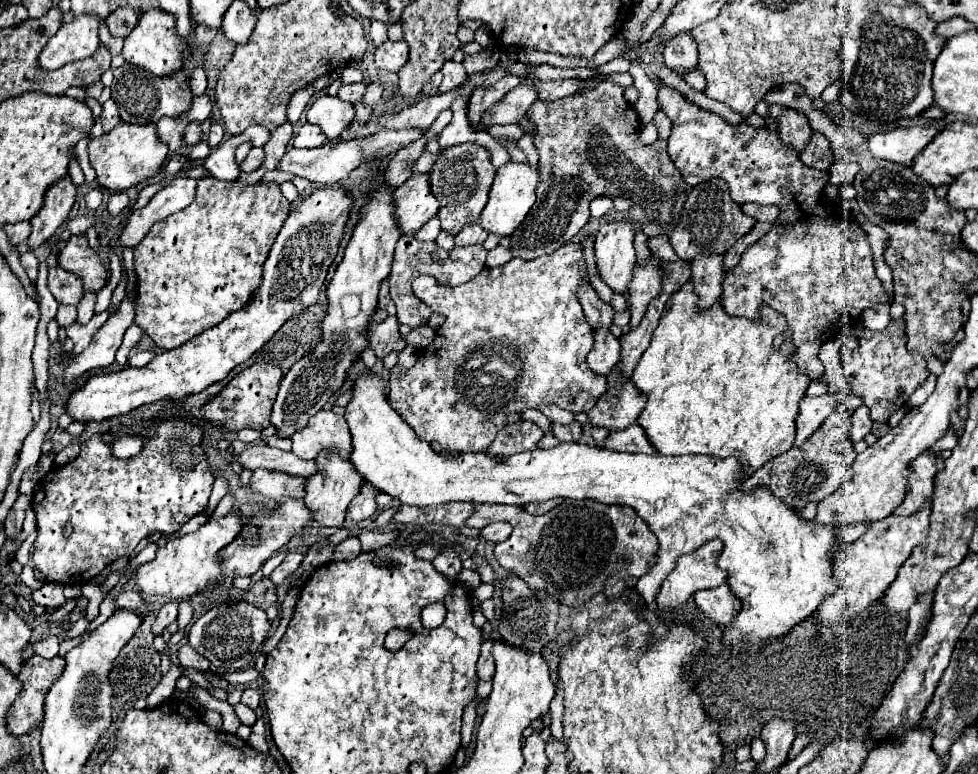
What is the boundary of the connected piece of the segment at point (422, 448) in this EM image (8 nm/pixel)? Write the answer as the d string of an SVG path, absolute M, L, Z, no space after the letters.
M366 370L354 380L352 400L346 406L344 414L346 424L352 432L352 462L356 470L368 480L372 486L382 492L398 498L408 506L436 506L456 500L470 500L478 504L516 504L524 506L528 502L550 500L556 496L584 500L592 498L602 504L622 504L632 506L640 518L650 526L650 530L660 540L660 552L656 566L644 574L636 590L644 596L648 606L654 604L654 598L660 592L662 582L672 572L676 558L694 552L702 544L720 538L724 542L720 566L728 572L728 586L732 594L742 602L740 614L732 620L732 624L724 630L724 644L732 648L732 652L756 652L762 644L776 636L784 636L792 626L808 618L828 596L832 596L838 588L834 578L834 560L832 560L832 544L838 534L838 526L834 524L818 524L814 520L804 520L796 510L792 510L782 498L774 496L768 486L756 486L756 490L742 490L744 466L736 458L714 458L714 456L648 456L648 454L626 454L614 452L598 446L584 446L576 442L558 444L550 450L534 450L520 452L508 458L494 458L480 454L460 454L456 458L446 458L436 454L428 442L420 440L416 432L400 418L400 414L390 406L388 396L384 392L384 380L380 374Z

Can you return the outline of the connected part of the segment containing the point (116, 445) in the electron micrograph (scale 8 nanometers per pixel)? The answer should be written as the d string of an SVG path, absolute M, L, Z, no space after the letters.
M126 434L126 436L114 438L112 444L110 444L110 448L112 448L112 454L114 454L116 458L130 458L130 456L140 454L146 444L148 444L148 438Z

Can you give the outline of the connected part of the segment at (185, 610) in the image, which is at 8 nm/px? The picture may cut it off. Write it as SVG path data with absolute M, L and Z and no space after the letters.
M190 600L182 601L179 604L178 610L178 628L179 630L184 630L184 628L190 623L193 615L193 608L191 606Z

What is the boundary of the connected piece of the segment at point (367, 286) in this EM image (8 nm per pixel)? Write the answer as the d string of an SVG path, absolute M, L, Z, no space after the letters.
M372 180L368 190L368 202L360 208L360 218L352 230L352 238L344 250L344 258L338 264L334 278L326 290L330 304L328 314L322 322L322 344L314 346L312 354L306 354L300 362L296 362L290 372L280 380L280 390L272 410L272 424L276 426L278 436L290 438L290 434L308 424L308 418L312 414L324 408L332 392L342 386L352 360L368 344L368 338L364 334L368 330L370 316L376 310L378 286L390 274L394 246L402 234L396 222L398 216L392 186L388 186L384 180Z

